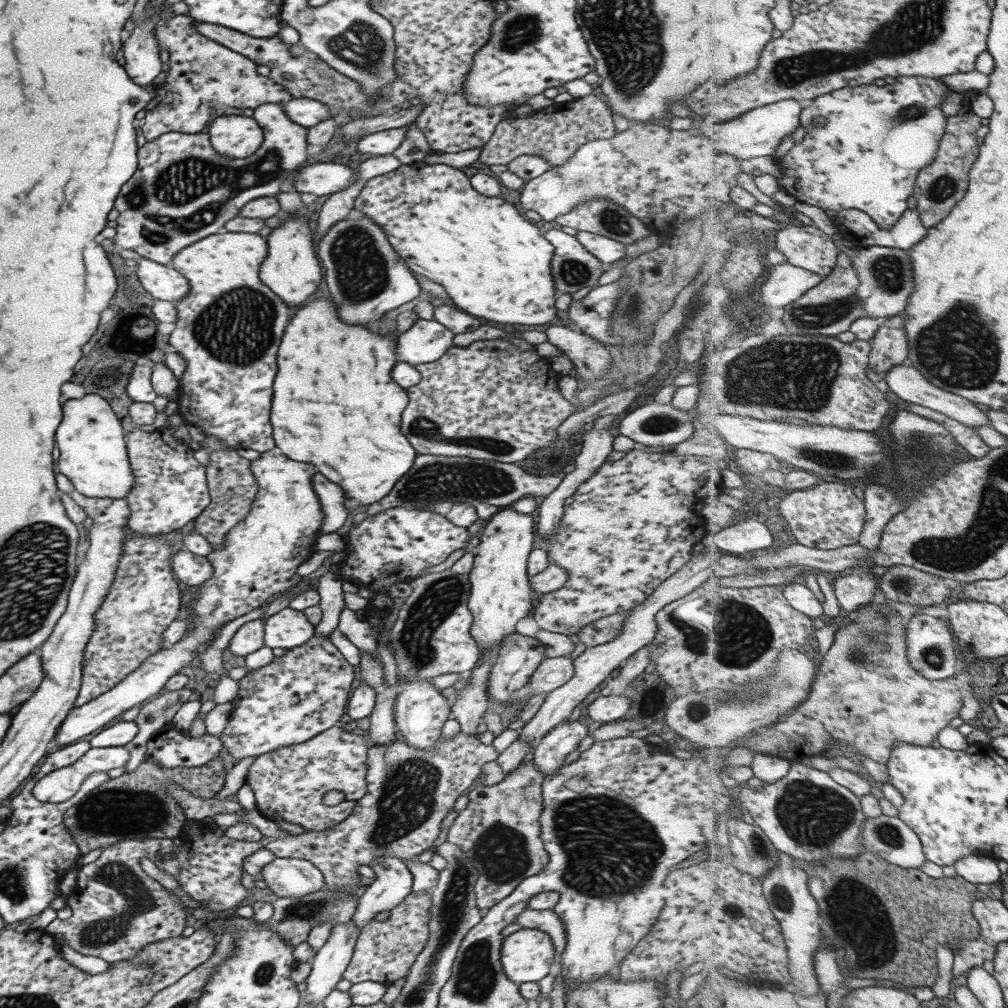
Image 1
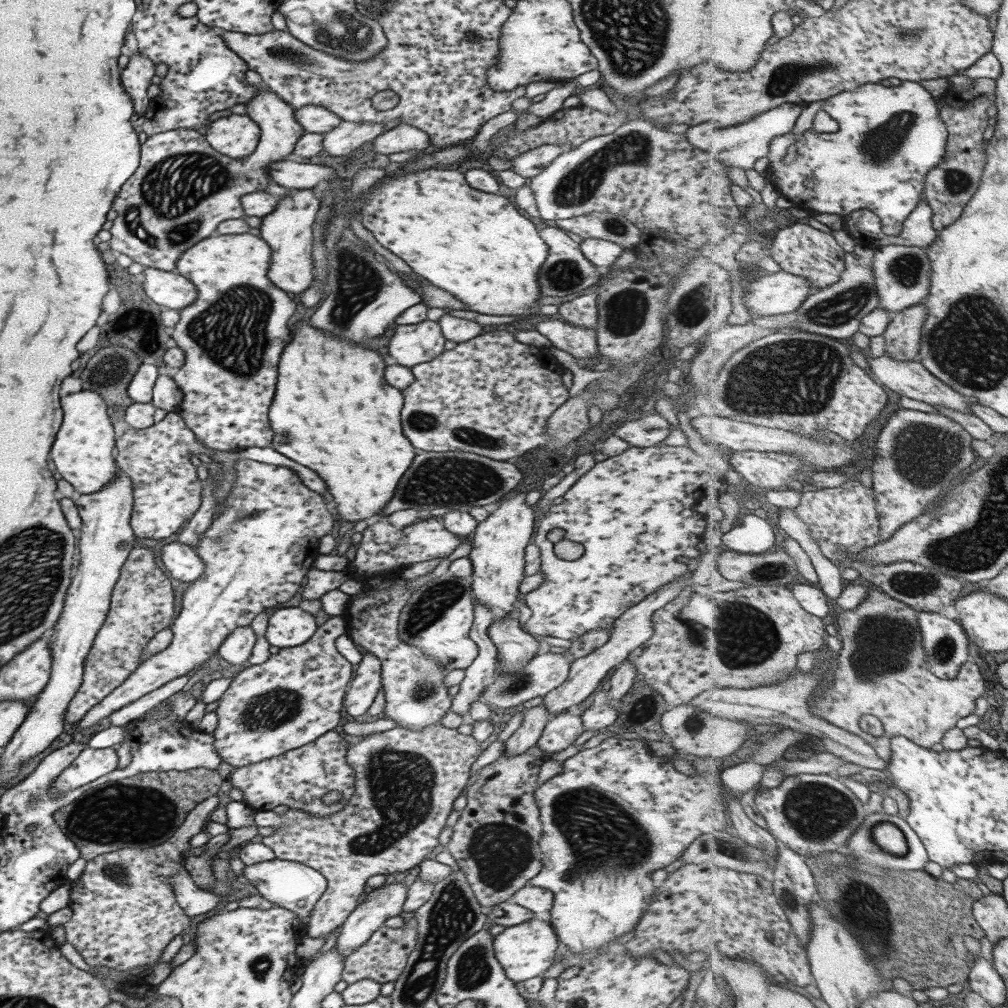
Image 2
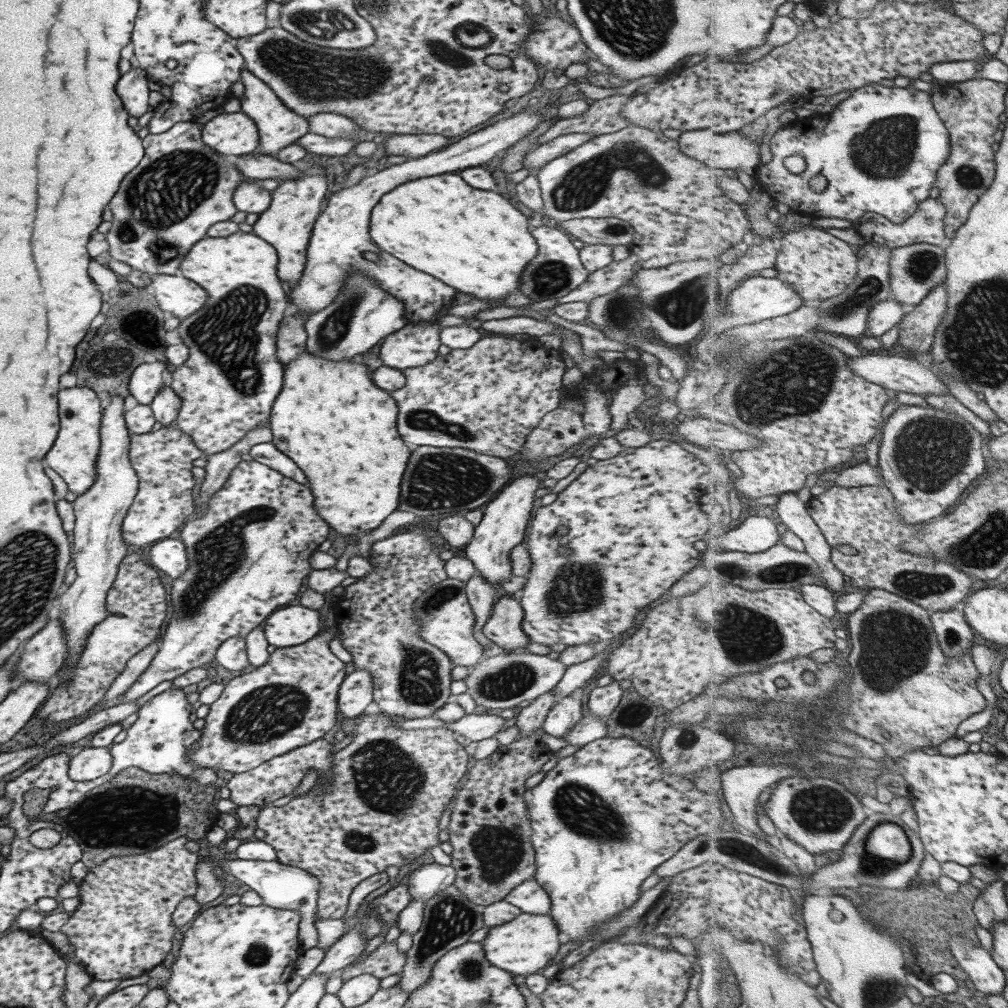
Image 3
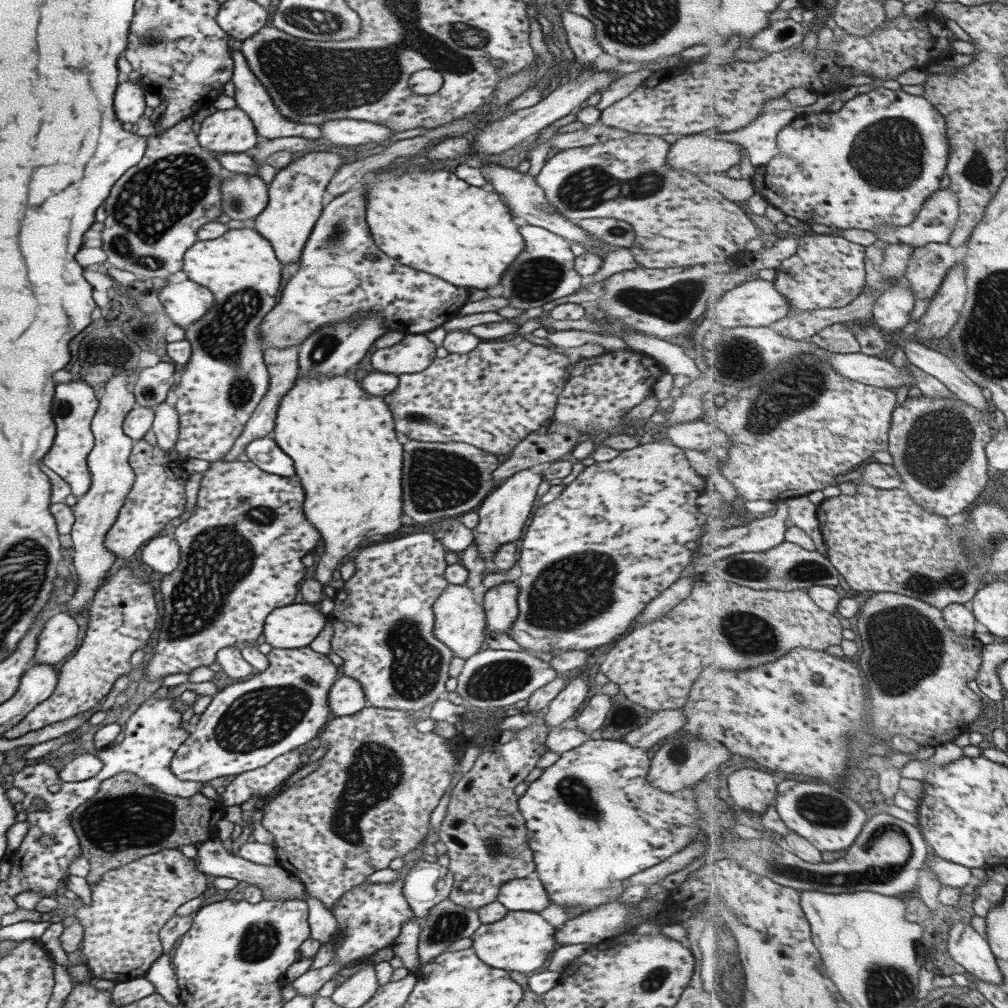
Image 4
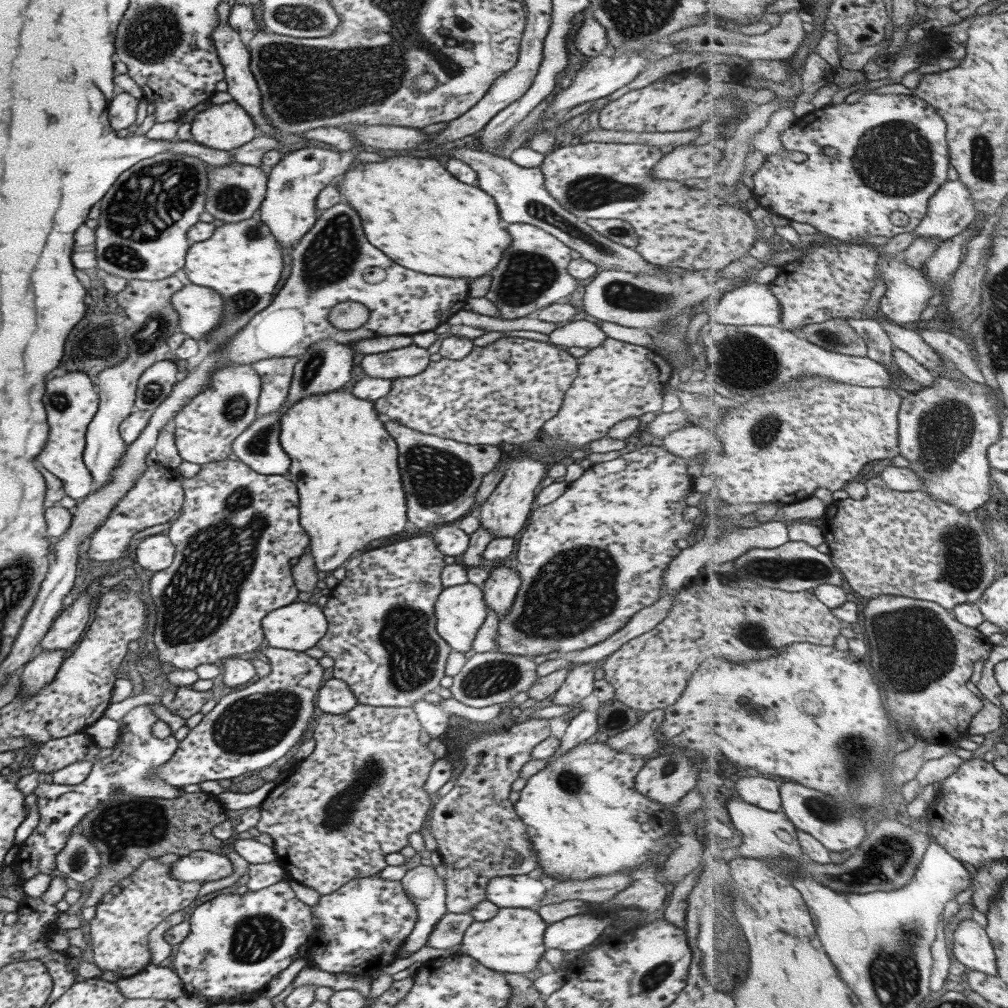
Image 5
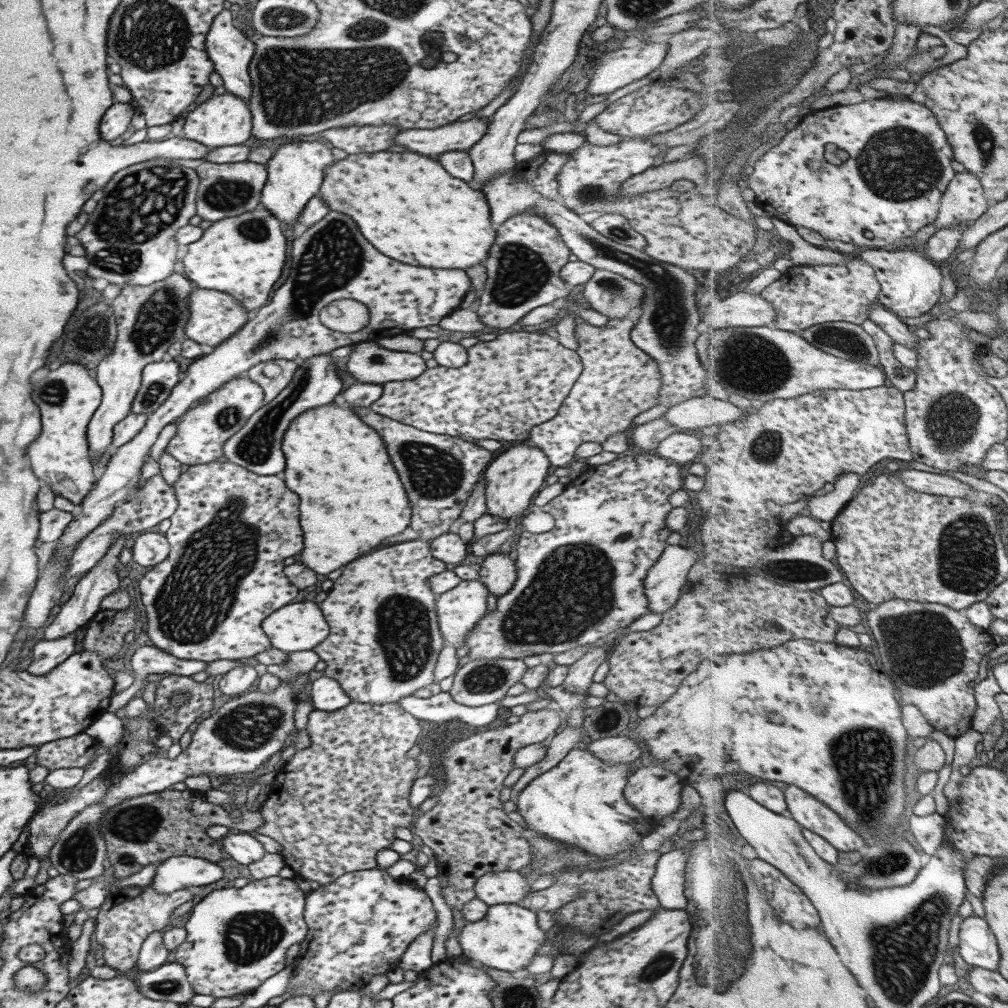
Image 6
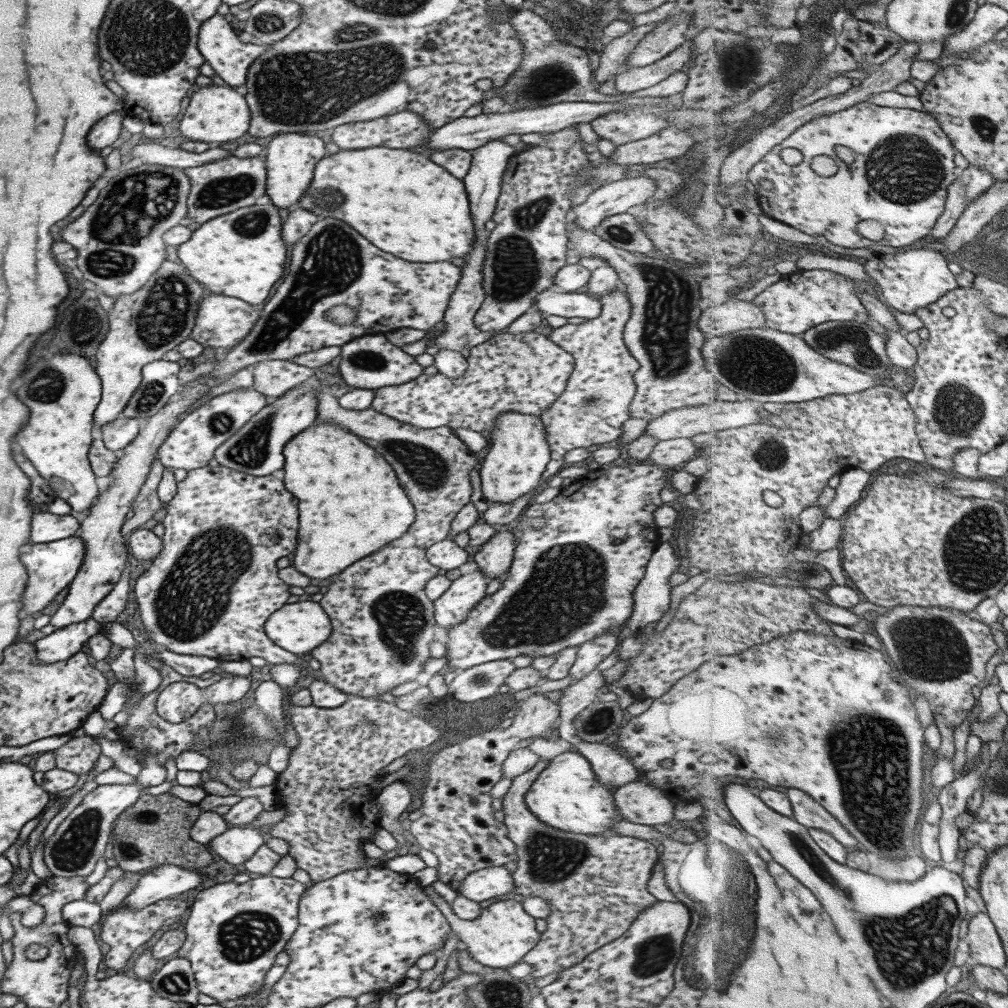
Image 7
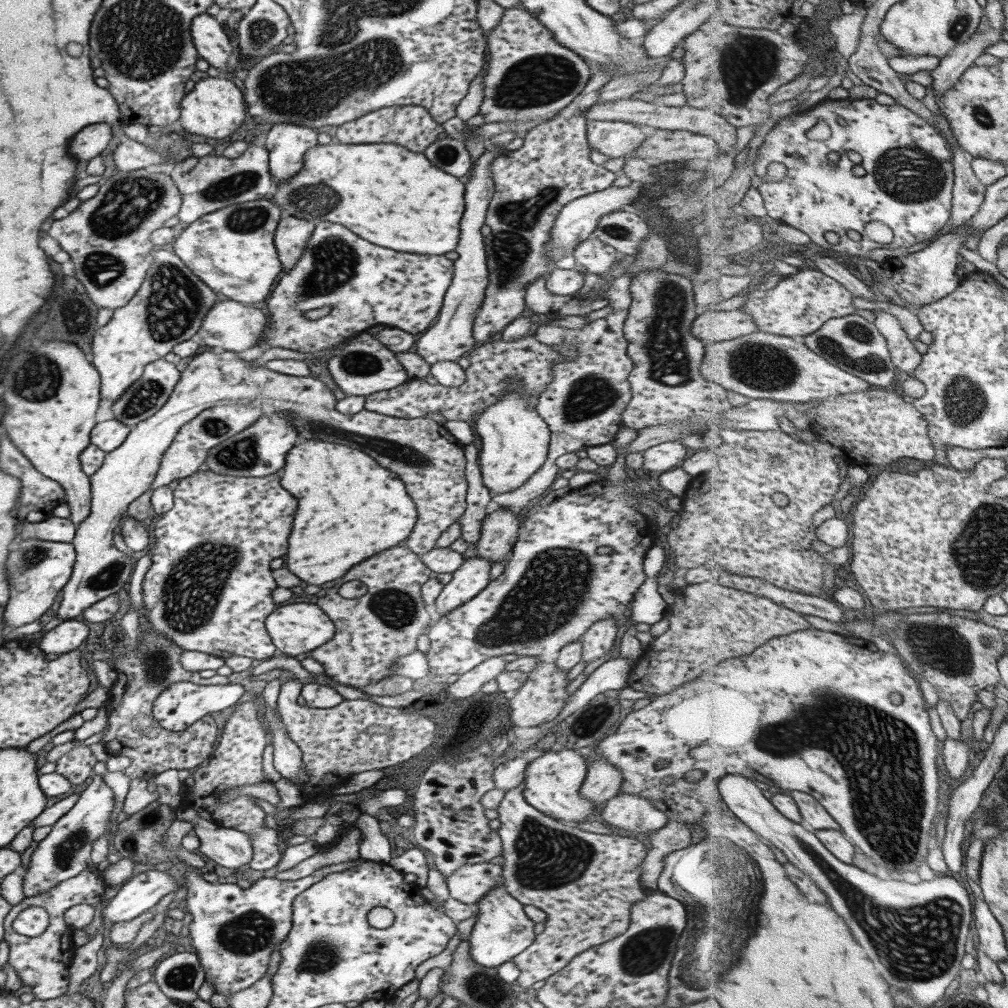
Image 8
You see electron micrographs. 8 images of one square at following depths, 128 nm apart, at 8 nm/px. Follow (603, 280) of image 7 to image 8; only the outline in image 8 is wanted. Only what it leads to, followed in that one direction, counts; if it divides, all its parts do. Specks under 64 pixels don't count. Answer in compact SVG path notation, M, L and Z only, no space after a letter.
M594 235L579 242L573 250L576 265L595 275L605 275L617 260L618 253Z

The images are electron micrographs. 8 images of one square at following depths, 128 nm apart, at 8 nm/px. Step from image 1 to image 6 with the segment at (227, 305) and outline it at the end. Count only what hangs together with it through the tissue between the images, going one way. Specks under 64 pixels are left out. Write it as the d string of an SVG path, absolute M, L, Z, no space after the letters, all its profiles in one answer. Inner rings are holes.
M249 210L231 216L221 218L203 230L201 238L197 242L187 244L187 254L183 256L183 274L197 286L197 288L211 288L219 292L225 292L243 306L245 312L251 312L255 308L265 306L269 292L273 290L275 280L279 278L284 265L285 238L281 233L279 221L269 210ZM246 374L233 377L204 397L197 406L192 406L179 417L175 434L164 448L181 464L207 464L219 458L223 455L223 443L231 438L255 411L264 406L262 388Z

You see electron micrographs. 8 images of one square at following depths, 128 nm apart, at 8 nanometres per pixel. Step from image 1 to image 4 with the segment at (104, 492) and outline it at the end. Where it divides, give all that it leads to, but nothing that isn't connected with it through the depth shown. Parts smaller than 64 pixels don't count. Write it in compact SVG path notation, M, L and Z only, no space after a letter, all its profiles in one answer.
M69 382L57 384L51 402L51 418L55 425L55 436L51 448L42 456L42 463L60 476L70 487L73 496L82 496L90 485L90 474L86 458L93 446L90 422L98 406L98 396L88 384Z

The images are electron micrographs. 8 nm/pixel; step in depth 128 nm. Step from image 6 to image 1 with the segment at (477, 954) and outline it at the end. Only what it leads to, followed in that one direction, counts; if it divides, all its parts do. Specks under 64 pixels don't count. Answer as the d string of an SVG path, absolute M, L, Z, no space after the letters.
M521 928L503 938L500 963L507 980L516 985L541 980L556 962L552 940L535 928Z

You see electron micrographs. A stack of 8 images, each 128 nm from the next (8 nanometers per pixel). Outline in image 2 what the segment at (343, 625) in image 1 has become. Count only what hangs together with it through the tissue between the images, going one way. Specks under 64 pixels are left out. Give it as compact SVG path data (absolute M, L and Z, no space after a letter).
M362 654L342 700L347 718L365 714L379 689L381 689L379 659L373 654Z

